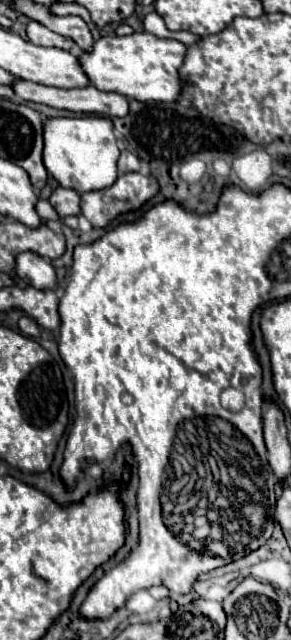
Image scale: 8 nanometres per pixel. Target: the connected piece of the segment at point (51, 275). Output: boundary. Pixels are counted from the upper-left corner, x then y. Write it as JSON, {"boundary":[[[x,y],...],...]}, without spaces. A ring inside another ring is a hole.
{"boundary":[[[22,252],[16,258],[16,276],[22,278],[28,286],[36,290],[48,290],[56,288],[56,270],[50,264],[50,260],[40,258],[38,254],[32,252]]]}

